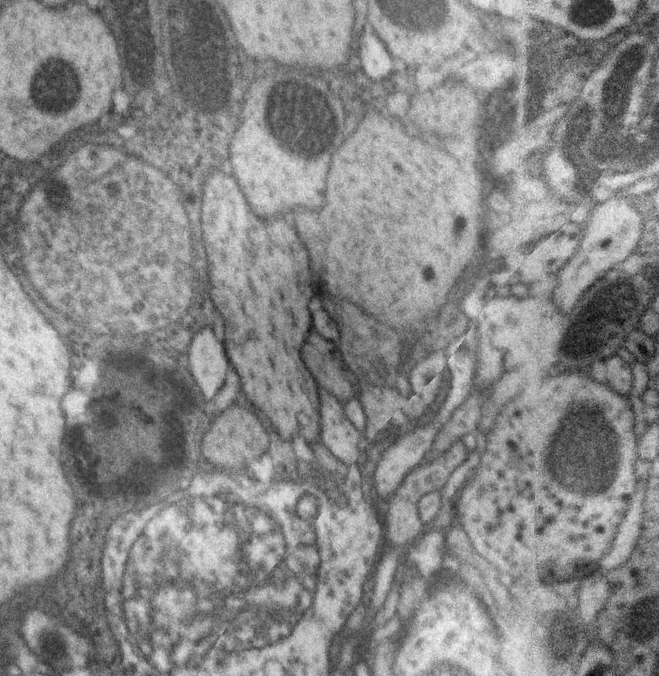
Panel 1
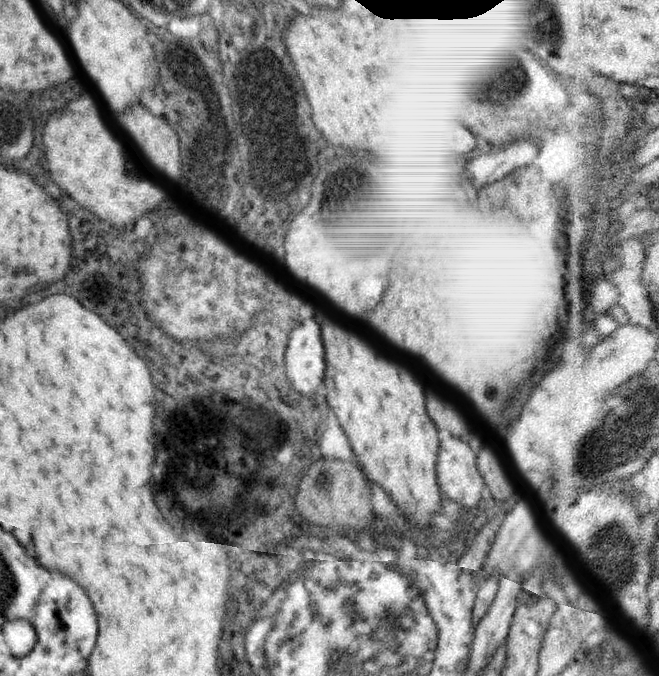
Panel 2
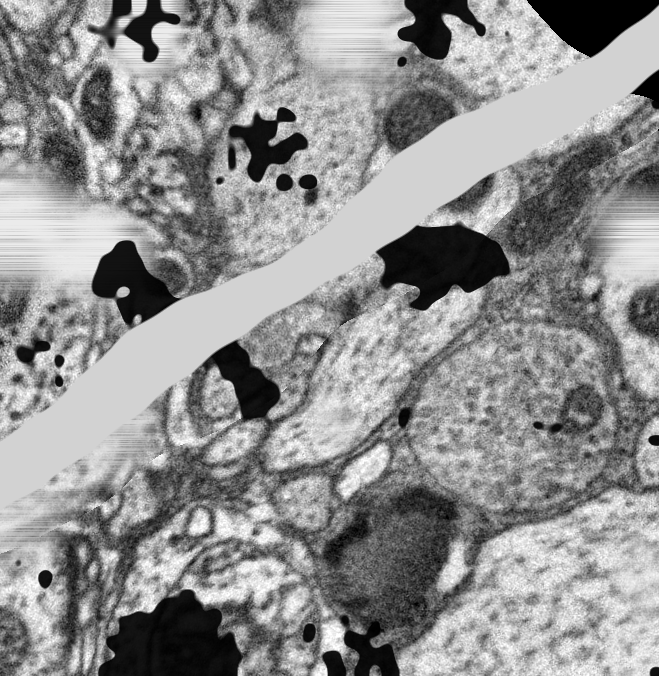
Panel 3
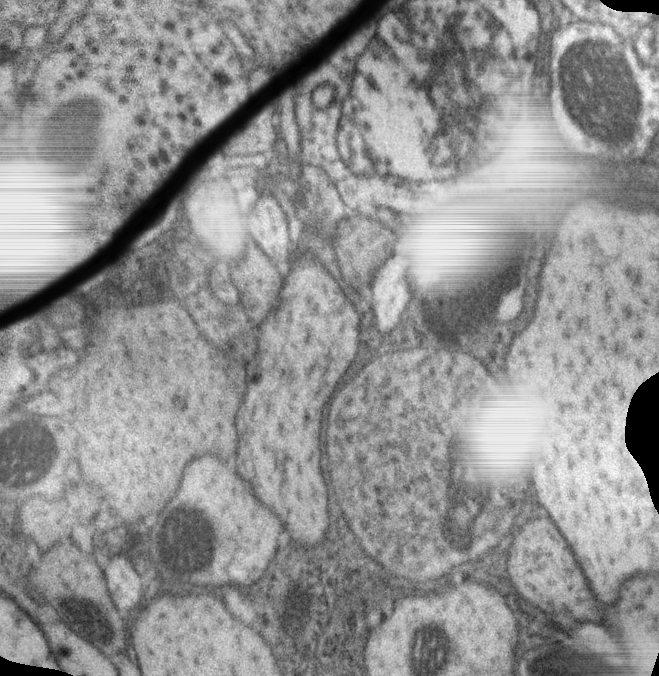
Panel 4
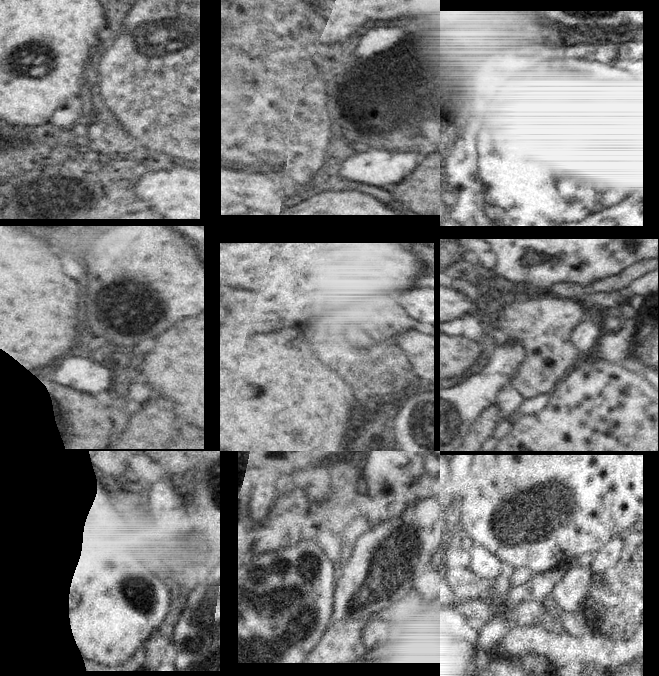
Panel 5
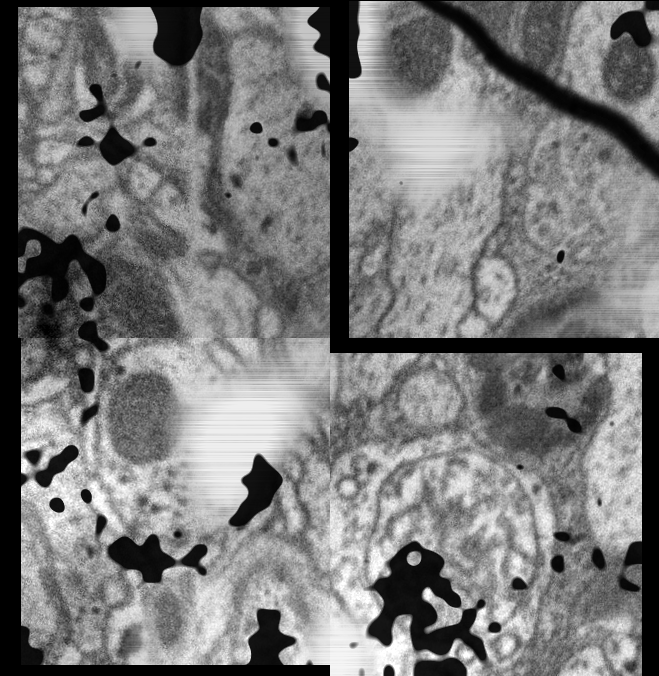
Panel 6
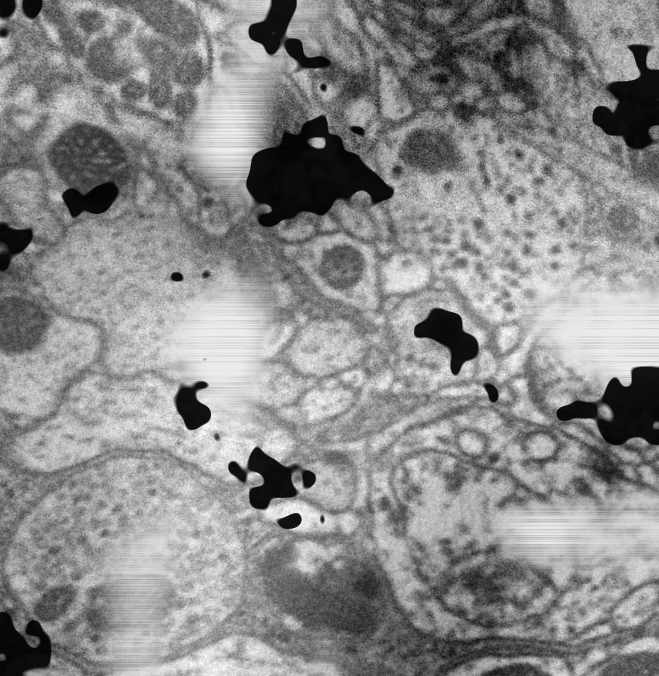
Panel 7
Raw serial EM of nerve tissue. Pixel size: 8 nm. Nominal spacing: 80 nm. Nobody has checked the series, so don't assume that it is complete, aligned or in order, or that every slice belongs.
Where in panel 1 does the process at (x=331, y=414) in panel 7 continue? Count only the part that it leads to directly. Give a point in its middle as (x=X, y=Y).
(x=341, y=436)

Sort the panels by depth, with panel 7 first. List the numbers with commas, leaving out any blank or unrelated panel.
7, 4, 5, 3, 1, 6, 2

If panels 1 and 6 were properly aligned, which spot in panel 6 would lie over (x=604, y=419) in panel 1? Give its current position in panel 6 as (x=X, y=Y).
(x=128, y=378)

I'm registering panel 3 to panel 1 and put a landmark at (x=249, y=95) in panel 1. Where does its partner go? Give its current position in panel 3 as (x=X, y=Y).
(x=507, y=194)

